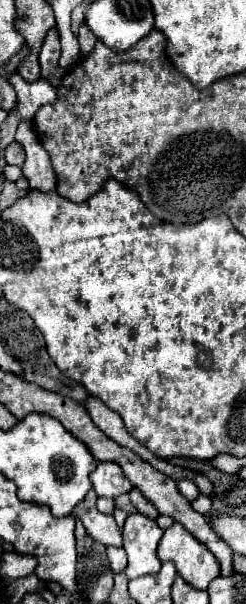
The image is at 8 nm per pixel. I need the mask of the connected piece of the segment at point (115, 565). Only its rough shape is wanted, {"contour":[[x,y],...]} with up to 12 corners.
{"contour":[[107,548],[111,570],[125,570],[127,554],[123,548]]}

